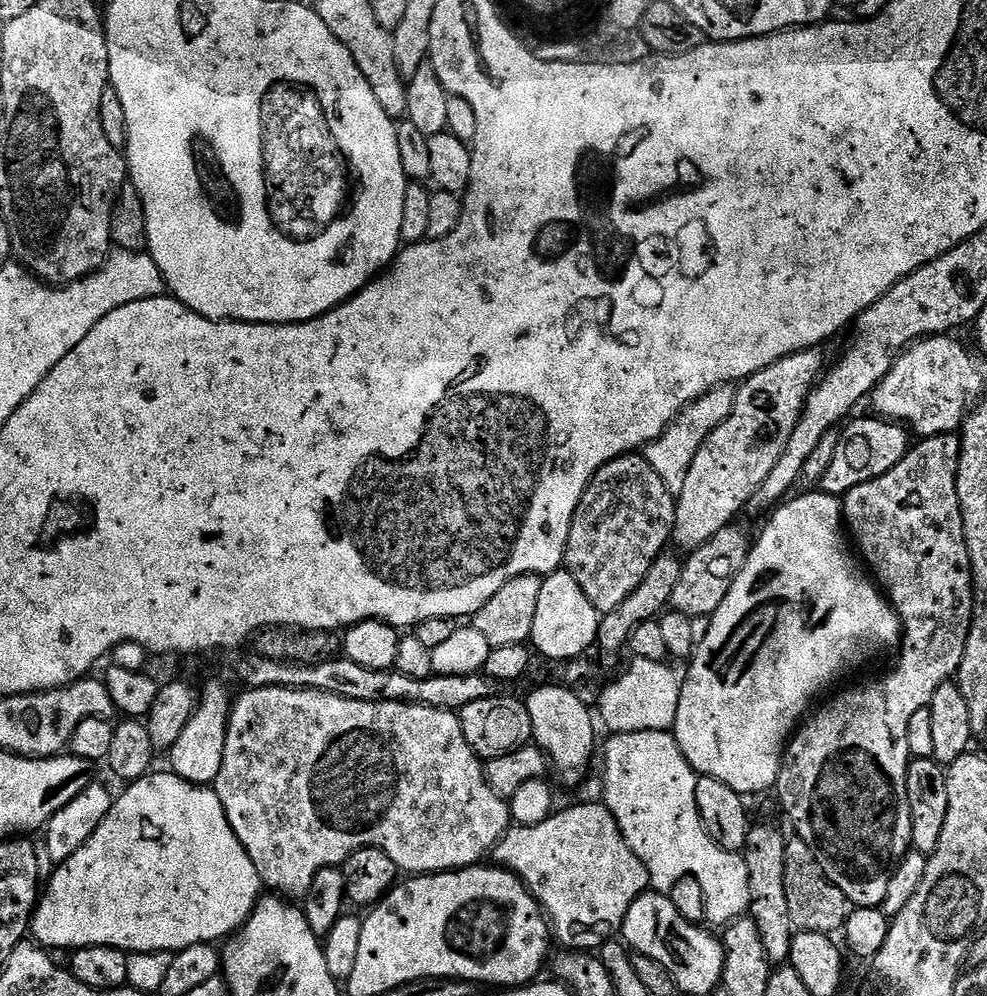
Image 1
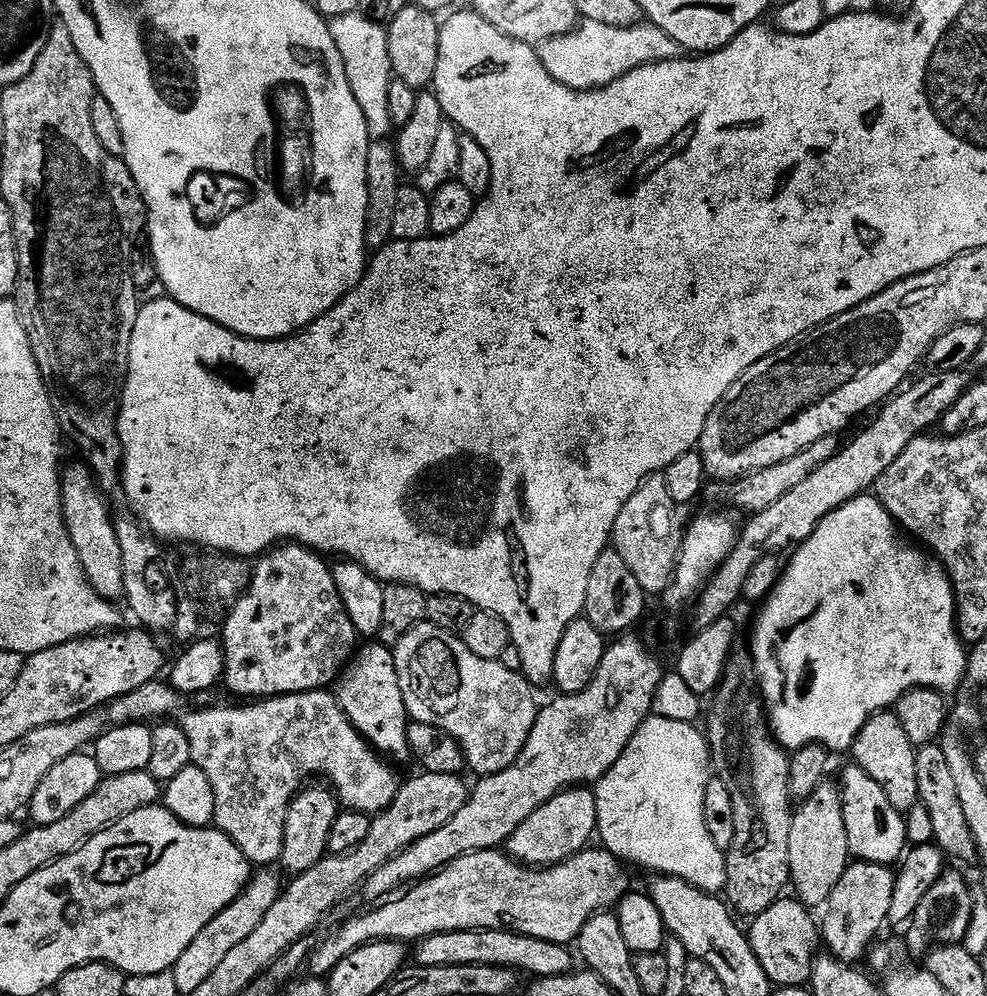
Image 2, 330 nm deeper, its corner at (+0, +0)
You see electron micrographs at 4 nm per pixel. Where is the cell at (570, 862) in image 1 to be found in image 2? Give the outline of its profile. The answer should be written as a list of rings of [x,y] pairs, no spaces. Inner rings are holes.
[[[589,846],[569,860],[551,866],[522,864],[504,850],[471,852],[413,883],[403,894],[373,907],[373,912],[350,917],[317,948],[315,945],[310,972],[327,977],[346,954],[375,940],[419,942],[426,936],[454,930],[504,928],[568,946],[579,937],[591,916],[615,909],[629,894],[627,870],[620,857],[602,846]]]

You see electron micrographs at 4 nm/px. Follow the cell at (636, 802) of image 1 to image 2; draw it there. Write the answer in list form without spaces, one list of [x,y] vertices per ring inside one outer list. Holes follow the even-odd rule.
[[[655,714],[638,726],[634,738],[630,738],[630,746],[622,750],[622,758],[618,758],[618,762],[614,762],[608,773],[594,785],[598,806],[596,831],[602,847],[620,857],[621,861],[629,865],[641,864],[652,874],[676,876],[704,892],[720,894],[728,882],[728,861],[725,849],[714,846],[714,838],[710,838],[710,830],[706,830],[704,803],[710,779],[710,749],[705,733],[696,728],[695,723],[674,721]]]

